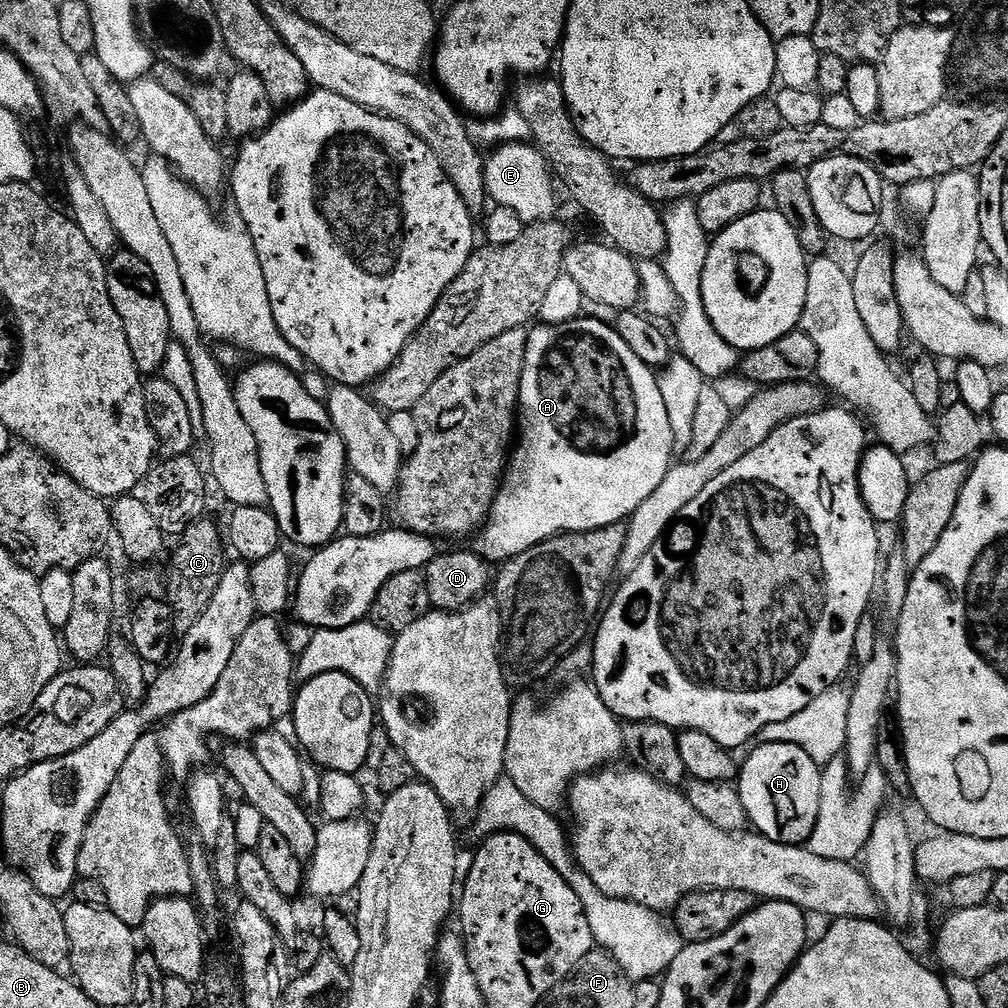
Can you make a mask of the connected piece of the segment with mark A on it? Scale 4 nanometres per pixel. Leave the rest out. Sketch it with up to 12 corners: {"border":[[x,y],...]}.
{"border":[[611,323],[529,331],[489,562],[627,521],[675,440]]}

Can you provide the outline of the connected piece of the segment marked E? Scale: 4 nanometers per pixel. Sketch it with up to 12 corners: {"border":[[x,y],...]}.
{"border":[[531,143],[484,161],[491,203],[525,225],[557,215],[557,185]]}

